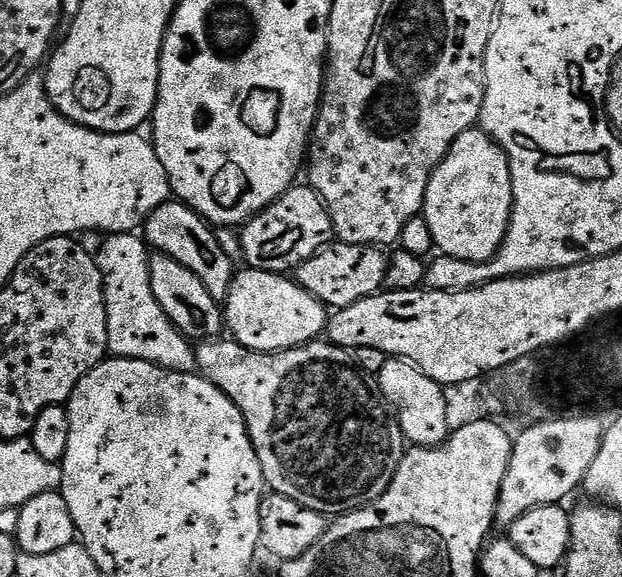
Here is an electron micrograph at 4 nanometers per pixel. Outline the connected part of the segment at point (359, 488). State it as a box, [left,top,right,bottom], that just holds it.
[194,340,404,516]

